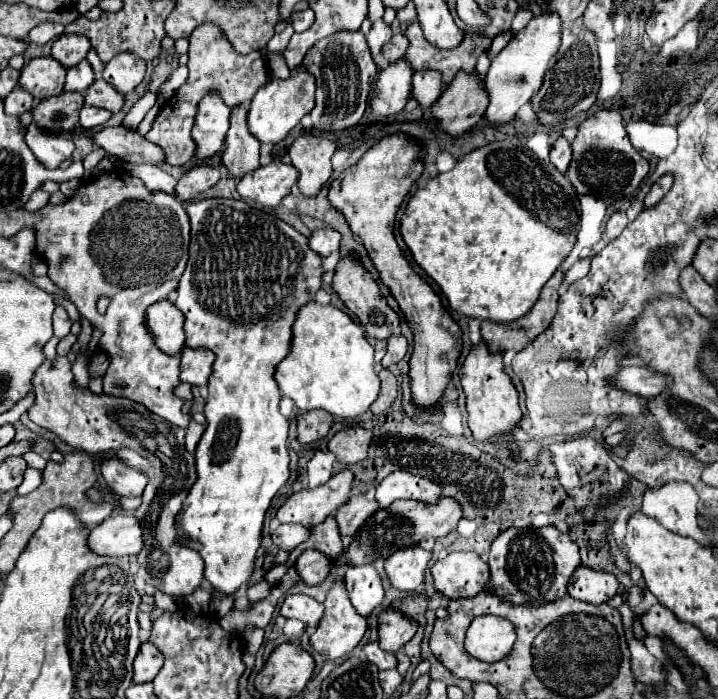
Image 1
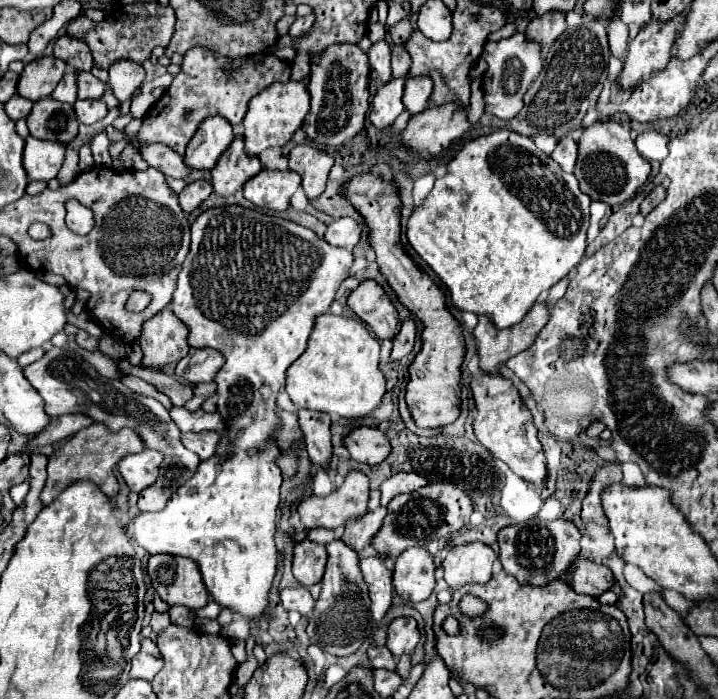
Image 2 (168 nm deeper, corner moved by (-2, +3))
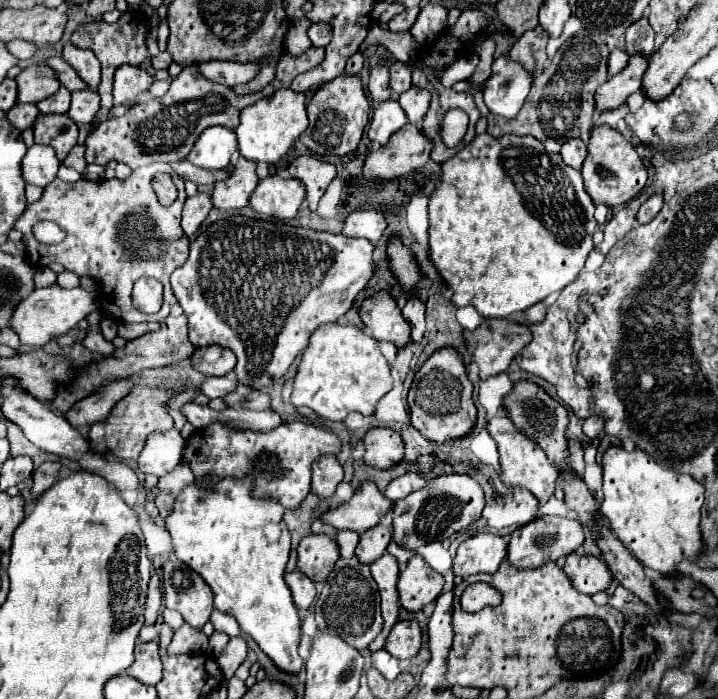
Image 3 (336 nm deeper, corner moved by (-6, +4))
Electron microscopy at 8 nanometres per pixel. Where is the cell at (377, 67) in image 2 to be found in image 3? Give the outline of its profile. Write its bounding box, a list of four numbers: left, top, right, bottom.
[369,63,391,101]

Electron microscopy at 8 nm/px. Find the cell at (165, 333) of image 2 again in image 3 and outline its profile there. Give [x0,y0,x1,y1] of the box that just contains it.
[51,315,195,413]

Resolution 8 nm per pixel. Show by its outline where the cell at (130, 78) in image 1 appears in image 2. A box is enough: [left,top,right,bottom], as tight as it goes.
[109,60,145,102]

